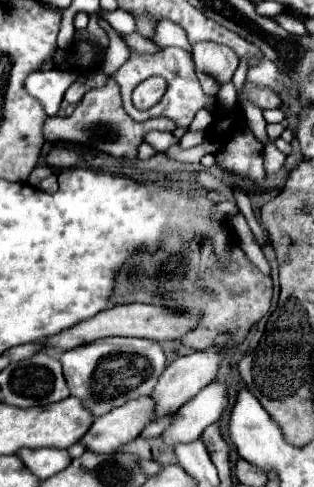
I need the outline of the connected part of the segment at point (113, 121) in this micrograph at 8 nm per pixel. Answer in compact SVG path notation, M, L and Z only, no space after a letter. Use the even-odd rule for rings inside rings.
M112 78L100 90L90 90L82 102L76 106L72 116L52 116L44 122L44 138L50 142L68 140L74 144L88 144L98 152L106 152L118 158L136 158L136 146L142 142L142 136L150 130L168 130L172 132L176 126L168 118L152 118L146 122L134 122L128 114L124 114L120 102L120 88Z

